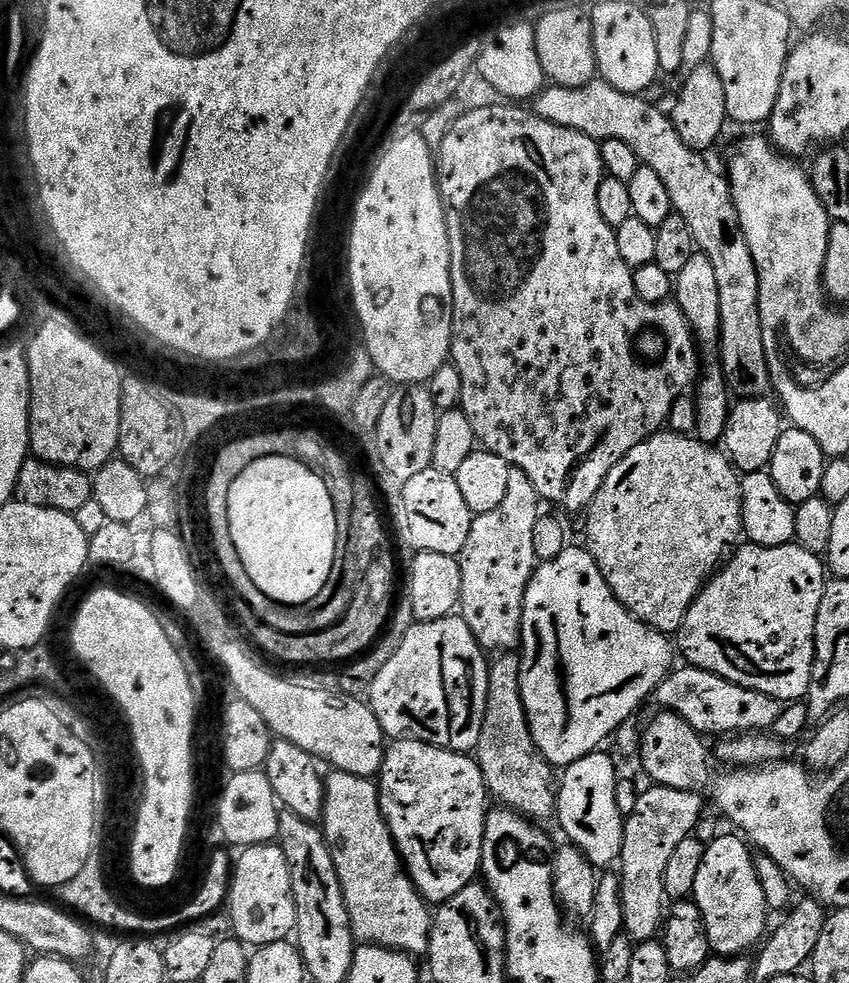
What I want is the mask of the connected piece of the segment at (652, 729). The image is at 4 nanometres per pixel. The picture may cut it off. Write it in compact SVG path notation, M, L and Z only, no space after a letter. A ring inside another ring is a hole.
M668 712L660 715L648 725L643 725L638 761L653 785L677 792L699 793L700 788L706 787L712 780L712 772L708 769L709 749L708 752L704 749L705 741L700 733L694 731L680 716Z

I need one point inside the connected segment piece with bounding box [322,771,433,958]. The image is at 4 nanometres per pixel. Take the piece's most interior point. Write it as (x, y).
(384, 907)

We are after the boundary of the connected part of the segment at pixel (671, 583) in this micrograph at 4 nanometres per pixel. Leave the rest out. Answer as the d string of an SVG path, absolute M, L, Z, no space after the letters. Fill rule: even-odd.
M671 430L655 432L650 438L643 440L638 446L634 446L634 450L630 450L630 454L622 457L614 466L614 470L610 470L610 474L606 474L606 478L602 482L598 494L592 499L591 504L586 509L586 517L588 516L588 541L586 541L586 547L589 554L594 558L594 562L602 574L602 578L610 586L612 597L630 615L635 616L640 623L645 624L653 632L675 634L680 631L680 627L690 610L690 606L696 601L697 594L704 589L705 584L716 575L718 569L721 567L722 561L725 559L724 552L729 551L728 553L731 553L733 551L732 543L738 538L741 539L741 487L741 477L738 475L736 469L733 468L731 460L728 459L723 451L703 444L698 438L693 438L691 435Z

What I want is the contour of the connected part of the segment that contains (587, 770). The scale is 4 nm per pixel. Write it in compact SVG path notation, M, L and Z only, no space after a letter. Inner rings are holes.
M604 750L591 752L586 758L578 758L570 767L563 769L564 776L558 780L558 791L555 793L555 815L560 816L560 828L568 835L567 843L577 848L596 870L608 870L620 859L624 841L625 817L618 810L616 797L616 764L604 753Z

